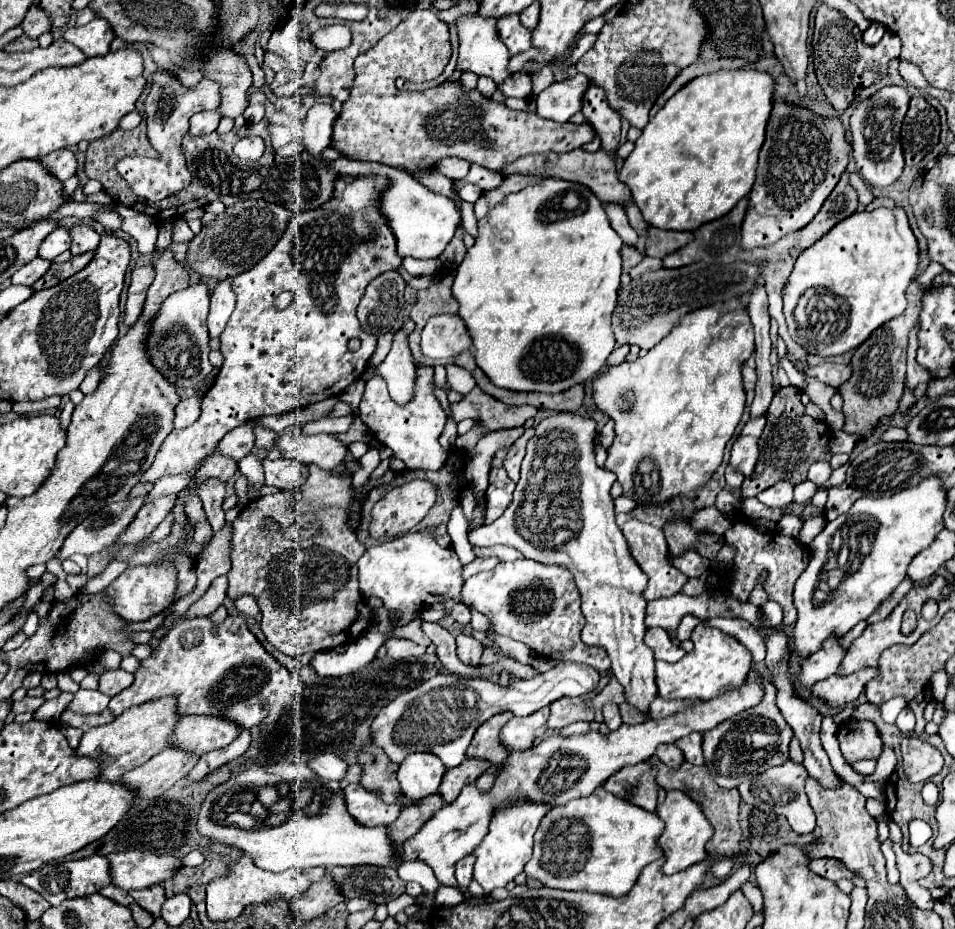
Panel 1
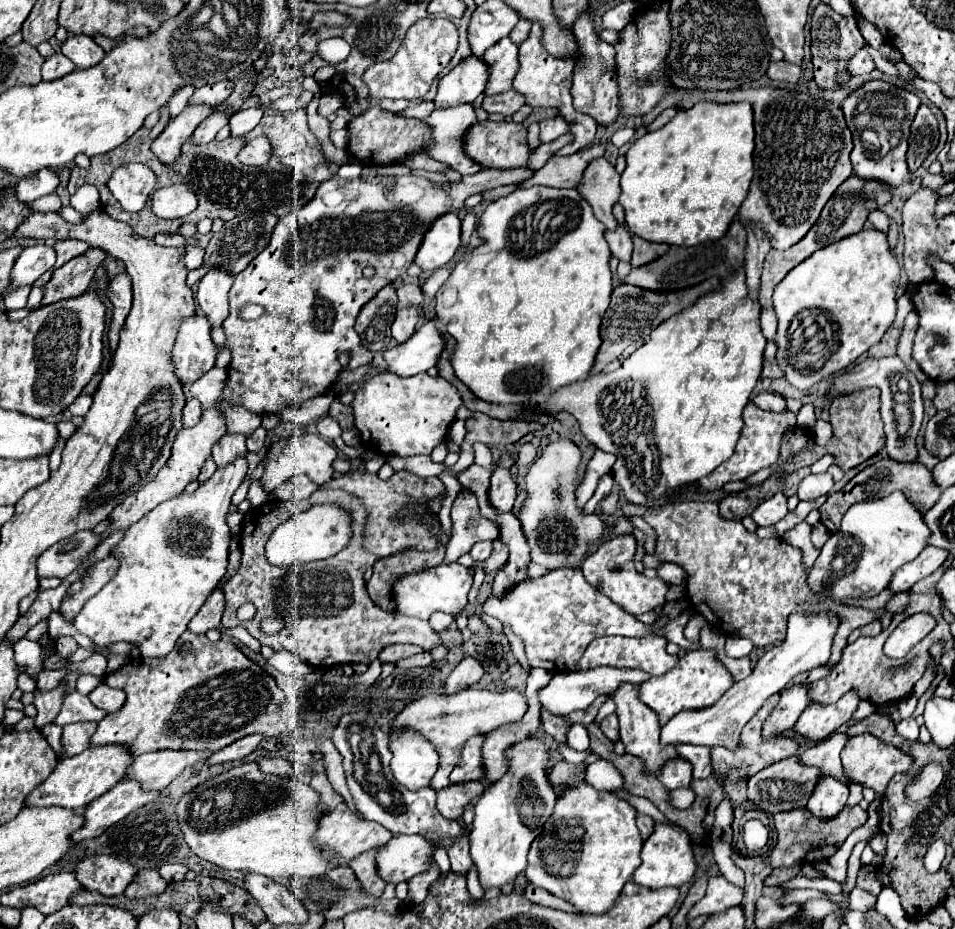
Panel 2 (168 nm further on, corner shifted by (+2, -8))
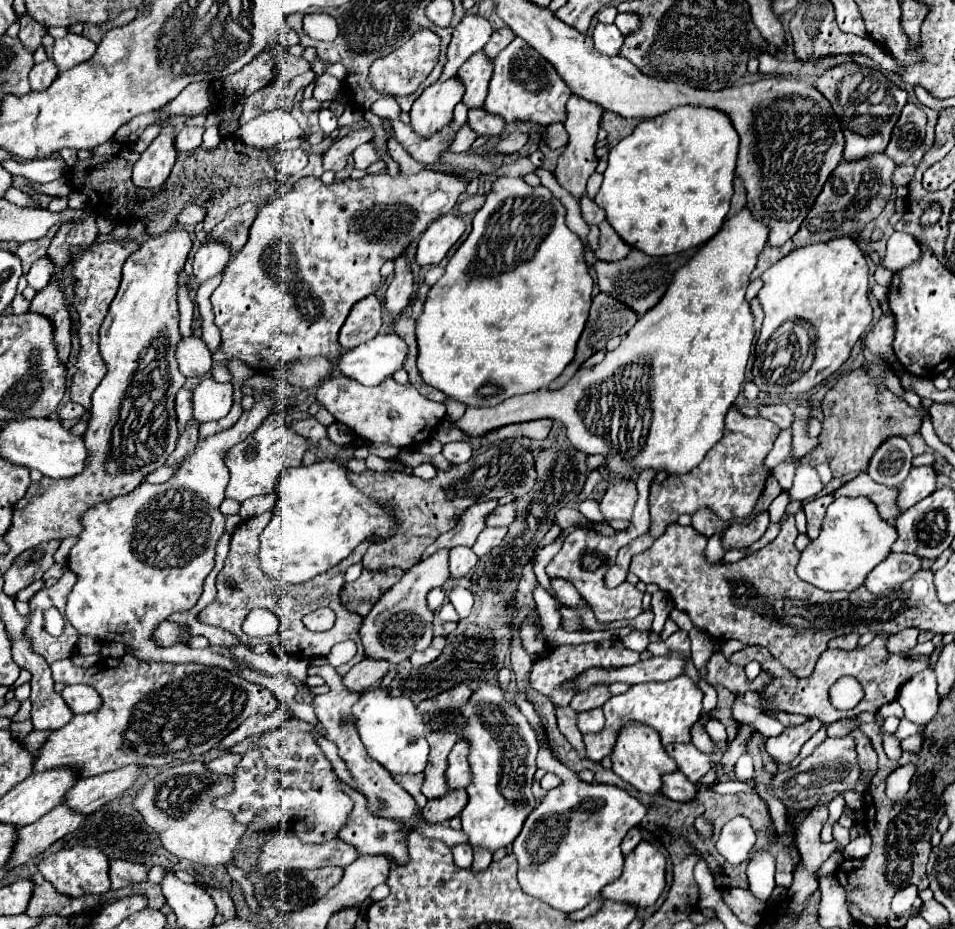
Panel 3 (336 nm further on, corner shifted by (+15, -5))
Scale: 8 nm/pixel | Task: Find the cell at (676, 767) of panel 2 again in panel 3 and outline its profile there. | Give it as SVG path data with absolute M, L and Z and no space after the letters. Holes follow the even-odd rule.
M680 771L664 777L664 795L670 797L672 801L688 803L696 797L696 793L698 793L698 785L690 783Z

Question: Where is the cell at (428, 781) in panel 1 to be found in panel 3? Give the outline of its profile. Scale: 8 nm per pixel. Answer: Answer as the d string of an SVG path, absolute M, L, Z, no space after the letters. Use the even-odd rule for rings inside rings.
M376 687L360 695L352 707L352 721L356 731L372 759L376 759L390 773L422 773L428 763L428 743L426 743L426 721L416 711L416 705L400 695L392 697L386 689Z

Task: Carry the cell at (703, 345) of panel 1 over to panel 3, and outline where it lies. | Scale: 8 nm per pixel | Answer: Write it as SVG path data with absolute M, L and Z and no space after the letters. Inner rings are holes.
M748 209L738 211L724 223L724 229L716 237L694 253L684 269L676 271L676 277L672 277L672 285L660 299L660 305L644 313L622 343L614 351L608 351L598 365L578 369L576 375L558 391L540 389L528 395L510 397L496 407L468 407L454 425L464 429L466 437L476 439L504 425L554 419L564 423L568 439L578 451L608 457L608 469L616 475L626 475L628 467L638 467L640 471L646 467L652 467L654 471L666 469L670 475L688 473L720 441L724 433L724 417L740 393L754 339L754 315L746 301L746 287L766 241L768 227L756 221Z

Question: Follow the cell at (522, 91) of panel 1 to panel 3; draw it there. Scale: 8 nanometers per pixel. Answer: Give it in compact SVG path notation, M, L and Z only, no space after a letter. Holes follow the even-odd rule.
M470 109L466 123L478 137L484 137L484 135L494 137L494 135L500 135L504 129L504 121L496 115L488 115L484 109Z

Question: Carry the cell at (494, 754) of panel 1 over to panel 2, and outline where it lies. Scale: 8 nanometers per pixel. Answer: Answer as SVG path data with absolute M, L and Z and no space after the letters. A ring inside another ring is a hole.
M485 734L473 736L465 742L461 760L451 772L451 784L467 782L467 780L485 780L485 764L481 764L481 744L485 742Z

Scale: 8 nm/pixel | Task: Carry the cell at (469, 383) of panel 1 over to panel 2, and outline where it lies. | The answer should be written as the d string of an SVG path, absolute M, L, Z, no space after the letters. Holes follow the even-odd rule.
M379 372L357 390L353 400L355 428L361 432L361 444L367 450L400 457L431 454L439 440L445 438L461 404L463 398L457 394L457 388L441 376L431 378L425 372L403 378L391 372Z

